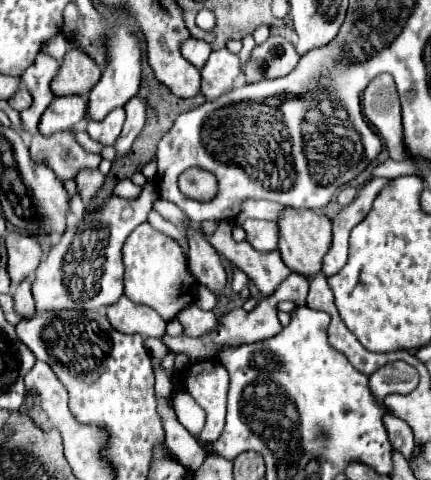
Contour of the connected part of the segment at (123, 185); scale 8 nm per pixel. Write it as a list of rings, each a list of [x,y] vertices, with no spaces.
[[[120,180],[114,188],[114,194],[122,196],[122,198],[136,198],[138,196],[138,186],[132,184],[130,180]]]

